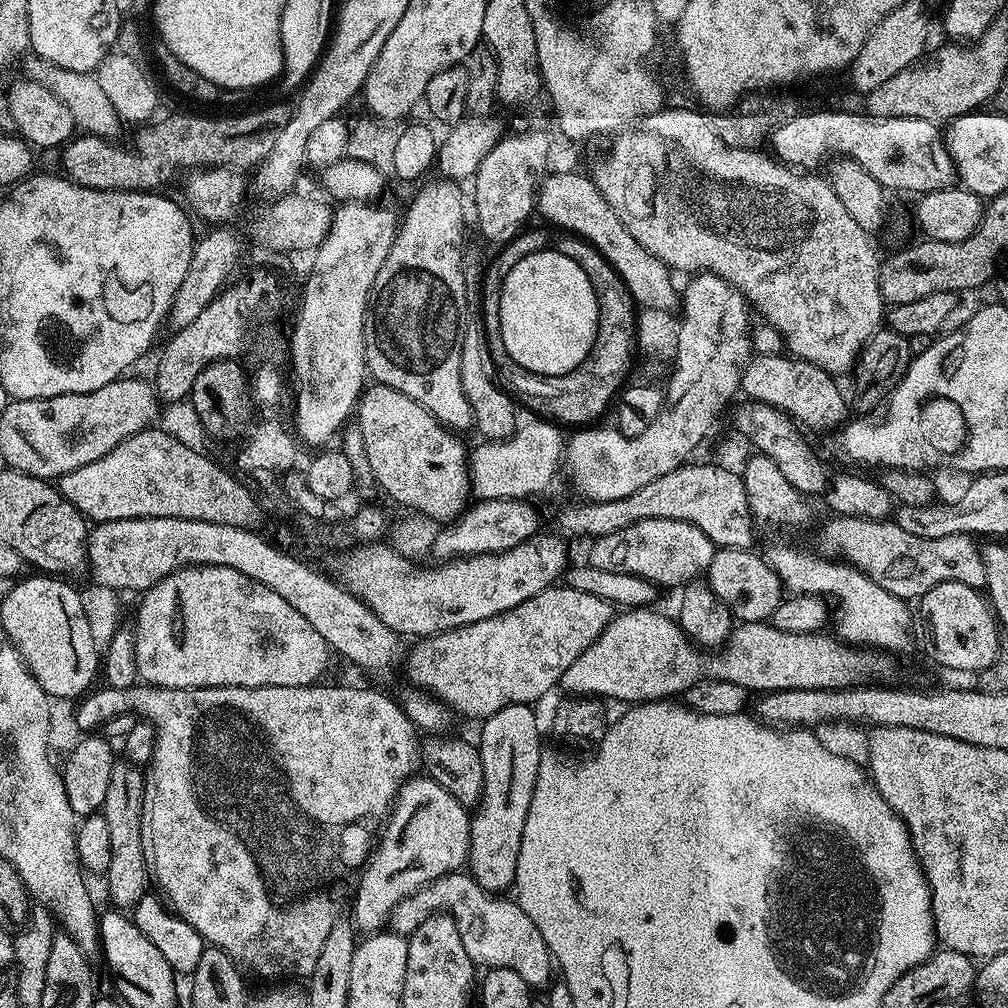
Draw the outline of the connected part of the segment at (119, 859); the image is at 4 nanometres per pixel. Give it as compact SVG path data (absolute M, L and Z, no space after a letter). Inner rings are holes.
M131 762L113 763L110 787L102 815L110 822L110 866L106 873L108 892L117 909L131 910L149 891L150 873L146 854L142 850L142 798L145 773Z

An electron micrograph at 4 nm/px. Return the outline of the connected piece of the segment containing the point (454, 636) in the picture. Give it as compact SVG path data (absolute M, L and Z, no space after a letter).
M553 586L542 590L542 594L534 594L534 598L526 598L522 606L514 606L514 610L506 610L494 618L482 618L482 622L417 639L413 643L416 645L406 652L408 676L412 679L409 681L448 705L453 713L461 712L475 722L483 722L508 704L533 705L546 690L557 687L570 662L599 638L613 615L613 604L594 598L594 594Z

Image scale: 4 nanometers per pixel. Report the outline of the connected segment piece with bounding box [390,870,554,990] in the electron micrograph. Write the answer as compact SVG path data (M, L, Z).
M467 871L451 872L448 876L438 878L434 883L418 890L413 896L407 896L405 900L398 902L398 906L392 911L390 917L391 931L409 937L414 930L418 930L418 926L422 926L422 922L426 922L426 918L435 916L437 913L447 914L454 918L454 922L458 926L458 934L462 934L462 946L466 946L466 954L470 954L473 965L484 964L485 969L506 968L514 970L522 978L522 982L526 982L533 990L539 990L540 987L543 989L553 983L552 951L548 949L546 938L542 938L542 934L538 934L538 926L534 926L534 922L530 922L526 910L522 910L522 906L517 904L515 899L504 894L486 891L482 886L478 886L476 879Z

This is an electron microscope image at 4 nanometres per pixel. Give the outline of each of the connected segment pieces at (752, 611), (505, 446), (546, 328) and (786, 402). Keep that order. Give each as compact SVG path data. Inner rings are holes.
M722 548L716 551L706 573L706 582L713 594L732 611L737 621L746 624L763 624L771 621L786 592L778 574L763 559L761 553L746 548Z
M536 422L540 424L524 424L521 423L517 427L516 431L512 433L511 436L506 440L484 440L480 442L480 445L475 449L471 449L469 458L468 458L468 478L470 481L470 492L476 500L528 500L533 498L532 496L540 496L552 483L556 480L556 475L561 475L562 472L562 461L564 459L564 449L566 447L565 437L562 435L560 437L561 429L557 427L555 423L552 422Z
M537 250L520 257L502 282L496 316L500 320L506 354L510 354L518 366L526 366L526 370L543 376L561 376L577 368L590 354L598 334L598 298L590 278L586 278L586 270L582 270L574 258L555 250Z
M756 354L743 365L740 374L740 392L748 395L745 397L749 401L769 404L771 408L785 412L805 429L828 428L831 424L843 425L849 415L847 414L848 404L844 401L836 380L837 377L833 373L822 370L805 360L798 360L791 354L777 356Z

